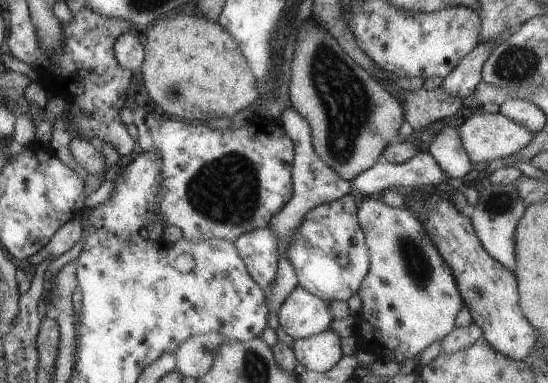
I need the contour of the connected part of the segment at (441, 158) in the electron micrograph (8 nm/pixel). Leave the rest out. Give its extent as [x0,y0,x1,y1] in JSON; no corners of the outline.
[428,126,474,177]

